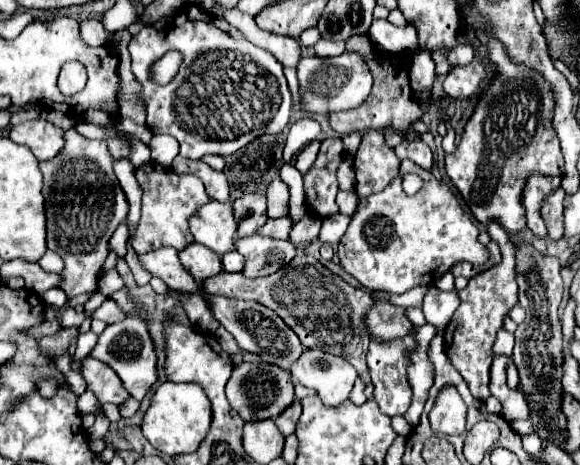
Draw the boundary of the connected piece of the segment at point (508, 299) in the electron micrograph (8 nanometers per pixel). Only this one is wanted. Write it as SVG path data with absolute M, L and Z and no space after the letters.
M491 223L487 227L487 233L491 235L491 241L497 241L501 249L501 263L495 267L477 273L477 277L469 279L469 285L459 291L461 305L455 311L453 319L445 327L443 339L447 345L447 355L453 363L453 367L461 373L461 377L467 381L471 395L485 401L489 393L489 367L493 361L493 343L497 331L503 327L505 313L511 311L513 305L517 305L517 269L515 269L515 245L511 243L511 237L501 229L497 223Z

